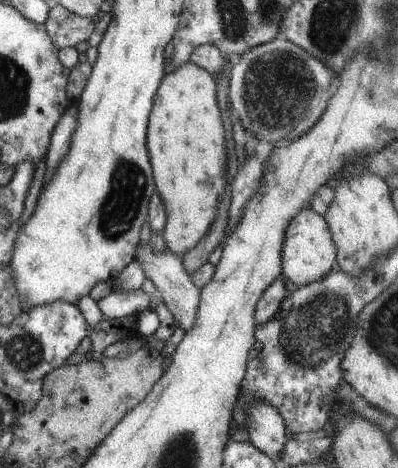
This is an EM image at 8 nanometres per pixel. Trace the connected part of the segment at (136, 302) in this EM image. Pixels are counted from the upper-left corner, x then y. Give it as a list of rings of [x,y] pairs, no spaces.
[[[113,288],[107,296],[95,301],[95,305],[104,317],[115,319],[146,311],[151,297],[142,289],[124,291]]]

